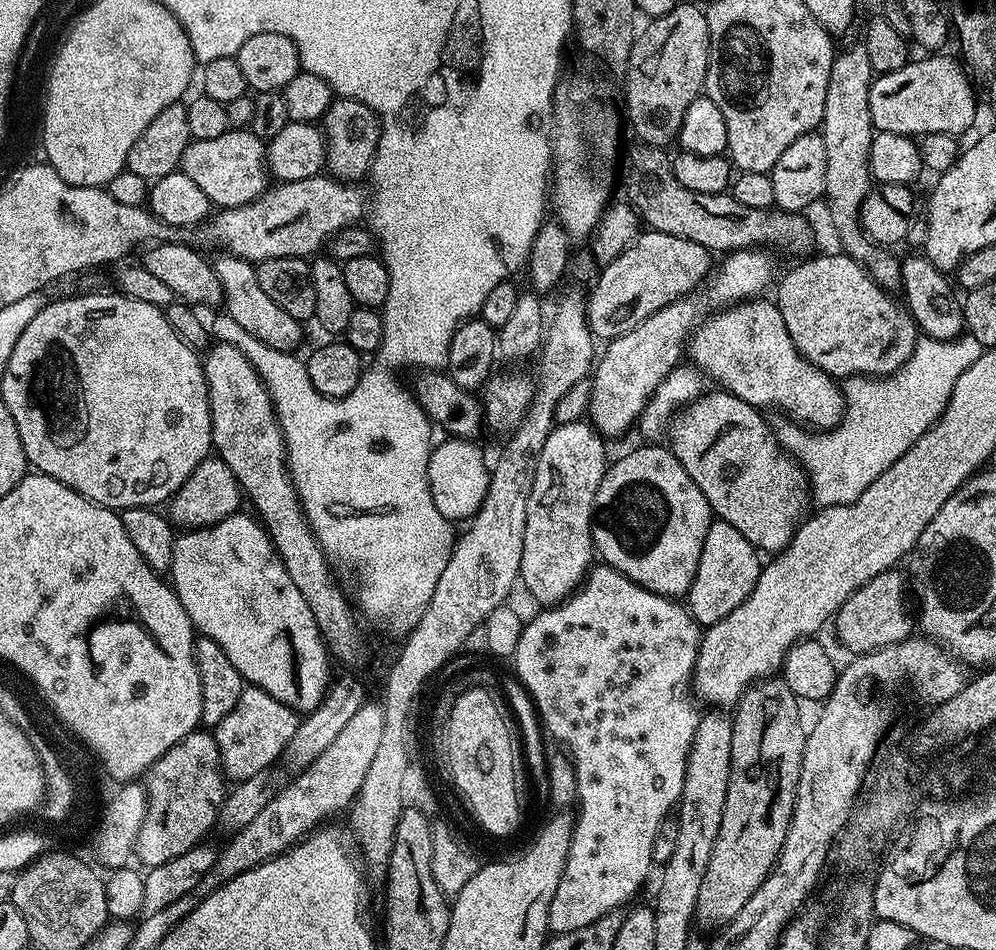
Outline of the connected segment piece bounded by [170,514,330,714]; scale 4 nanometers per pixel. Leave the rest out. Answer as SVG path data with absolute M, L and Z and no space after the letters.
M244 515L227 516L209 528L181 531L174 542L170 583L193 629L226 650L226 658L230 658L244 681L251 687L266 690L266 694L278 698L297 714L307 714L319 706L330 687L330 652L320 637L318 622L314 622L306 598L302 598L298 586L286 574L286 566L282 566L282 558L272 545L268 531L259 519Z

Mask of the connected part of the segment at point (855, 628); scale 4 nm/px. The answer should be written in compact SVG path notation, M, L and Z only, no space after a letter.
M889 570L870 578L841 606L834 617L836 636L849 648L849 653L875 652L888 644L907 640L913 635L912 620L908 617L908 608L904 605L904 580L899 571Z

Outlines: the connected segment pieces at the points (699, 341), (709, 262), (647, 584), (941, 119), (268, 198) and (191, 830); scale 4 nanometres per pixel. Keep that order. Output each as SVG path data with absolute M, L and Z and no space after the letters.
M771 299L742 300L705 316L688 338L686 356L713 385L758 409L781 408L791 423L809 430L835 428L844 417L843 387L800 355Z
M641 231L625 252L599 269L600 277L592 293L586 296L588 325L593 337L607 342L626 334L626 330L634 330L634 326L650 318L650 314L670 306L675 300L693 295L709 279L713 268L713 253L698 246L698 242L674 234Z
M652 442L649 448L636 448L633 452L625 454L621 460L613 459L608 465L608 469L604 472L602 478L602 486L598 486L598 494L594 498L594 510L592 511L592 543L595 551L598 553L599 559L603 563L608 564L614 570L618 570L622 574L626 574L626 578L630 578L638 586L642 586L646 590L650 590L654 594L662 594L673 598L687 597L690 586L694 582L694 574L698 570L698 558L702 558L702 542L706 542L706 530L710 530L713 522L712 508L706 502L706 498L702 494L702 490L698 490L698 486L694 486L694 478L690 478L690 474L686 474L686 470L682 466L682 462L678 462L678 458L667 447L659 448L659 443Z
M928 54L925 60L909 59L902 70L879 73L870 86L870 118L876 132L919 138L926 134L959 137L976 120L973 77L955 55Z
M321 174L298 182L280 182L275 186L246 206L222 208L209 215L203 224L191 229L191 243L200 250L220 248L216 250L253 262L287 256L312 258L344 228L359 225L365 219L366 192L364 196L355 183L341 182L331 175Z
M197 730L186 734L186 738L180 743L170 746L158 762L154 762L142 783L145 792L148 794L148 810L142 830L138 830L136 839L135 859L144 863L145 869L154 866L162 866L162 862L170 862L170 858L178 858L178 854L186 854L196 844L205 839L208 831L217 827L220 808L223 805L226 795L226 777L224 769L220 766L220 748L216 744L216 737L211 731Z

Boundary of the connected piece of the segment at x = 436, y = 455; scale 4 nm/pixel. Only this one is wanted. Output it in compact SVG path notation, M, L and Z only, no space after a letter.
M451 437L444 439L442 444L437 443L431 458L428 459L427 478L430 482L431 497L438 512L449 522L456 520L470 520L480 509L489 488L491 471L488 462L485 462L481 450L475 441Z

